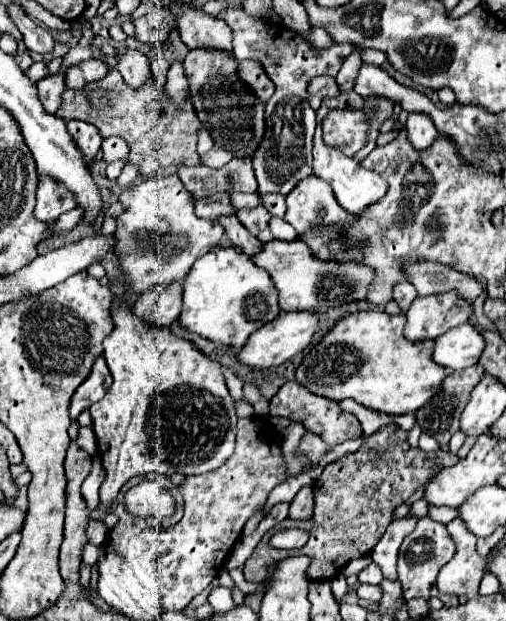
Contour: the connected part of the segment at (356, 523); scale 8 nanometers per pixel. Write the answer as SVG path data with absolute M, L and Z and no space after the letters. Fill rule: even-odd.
M396 424L382 426L374 434L362 434L362 448L354 454L346 454L340 460L334 460L324 466L318 480L312 484L314 490L314 524L308 520L292 520L270 528L260 544L254 548L252 556L244 564L244 576L248 582L262 582L266 578L266 566L288 556L308 554L312 566L308 576L312 580L330 580L336 572L342 570L344 562L352 558L362 558L372 552L388 524L392 522L394 510L404 504L418 488L422 488L432 476L436 466L452 466L458 462L456 454L444 450L424 452L412 448L408 442L392 444L390 436L398 430ZM278 528L306 528L310 532L308 542L296 550L276 550L268 544L270 536Z

